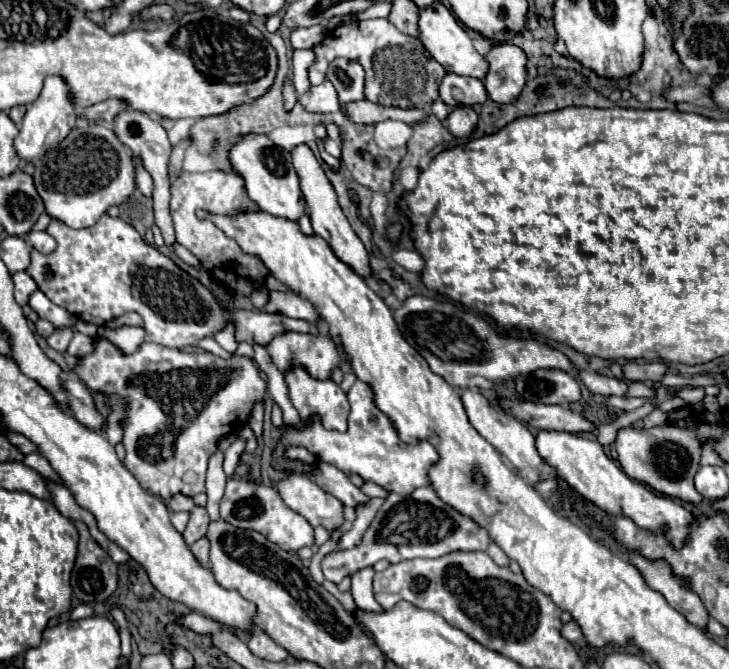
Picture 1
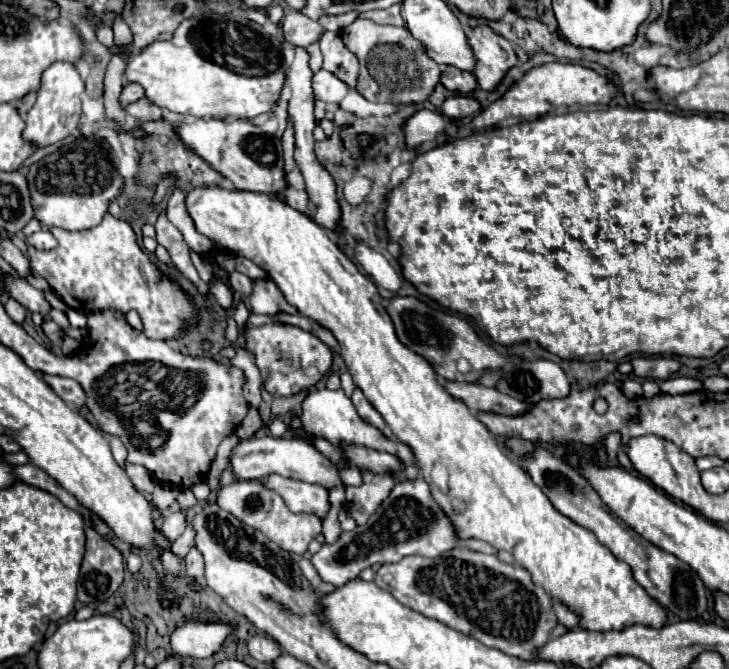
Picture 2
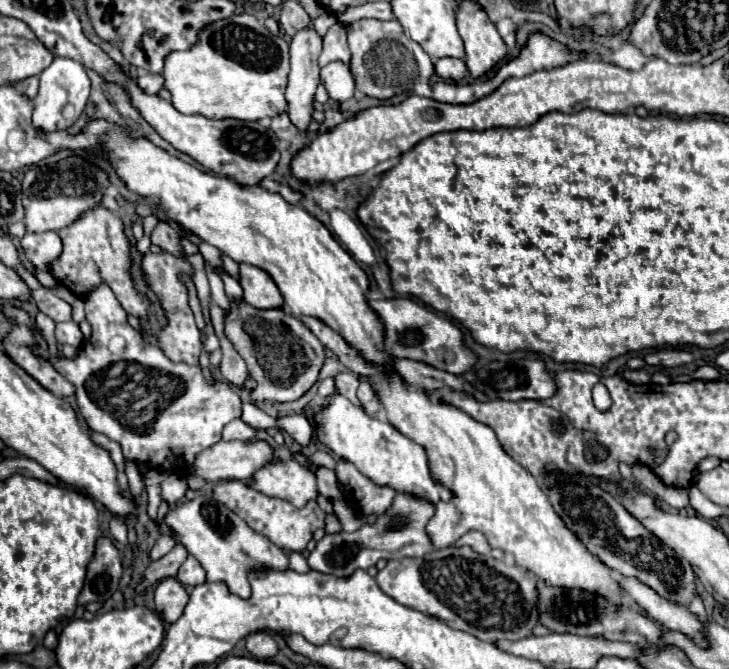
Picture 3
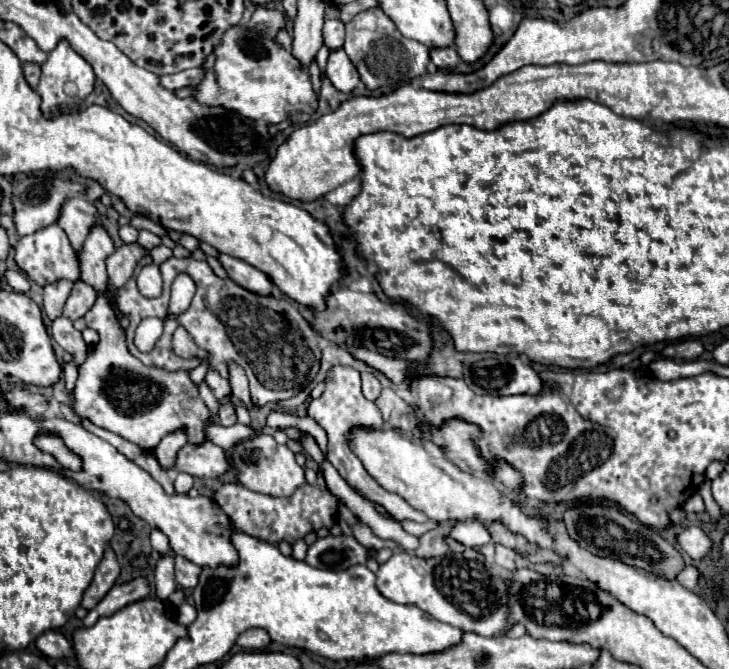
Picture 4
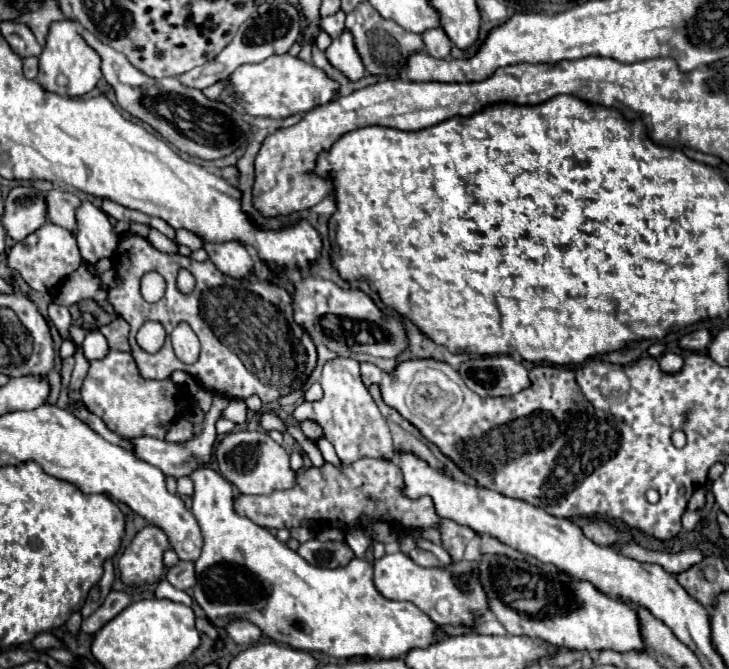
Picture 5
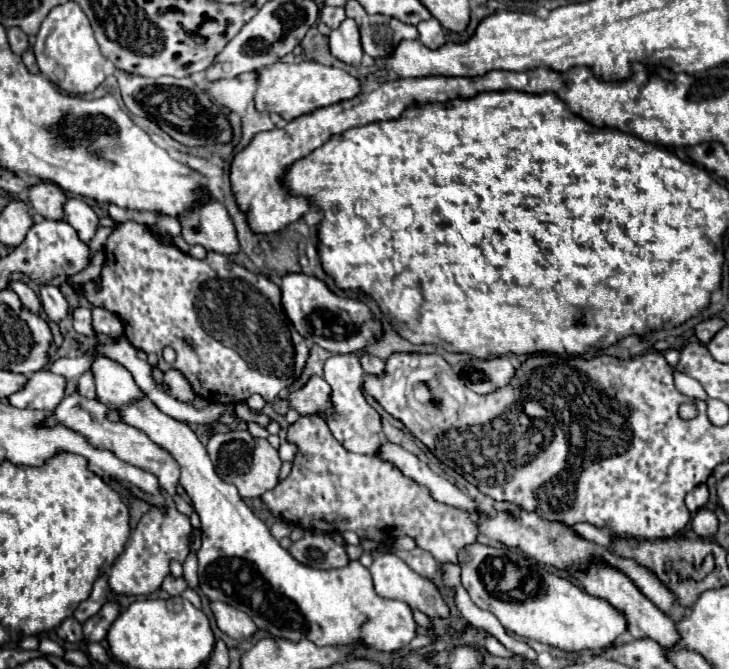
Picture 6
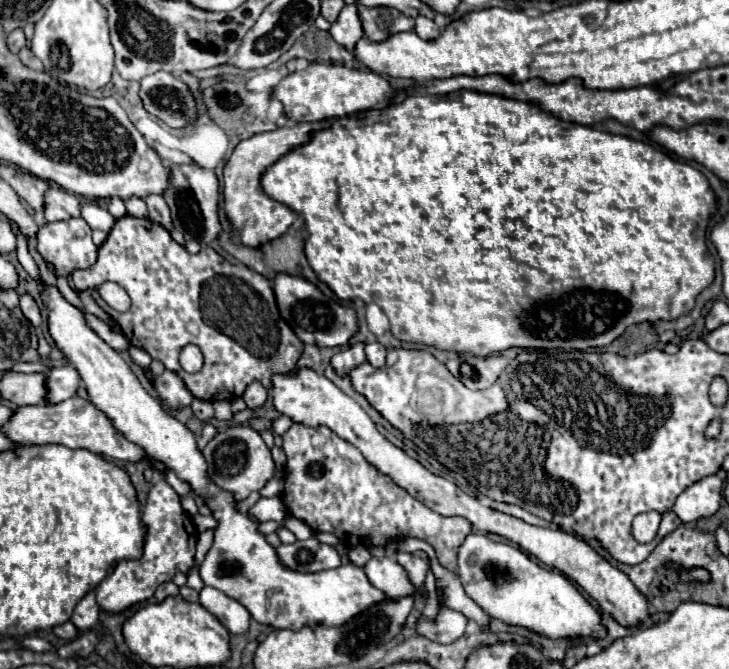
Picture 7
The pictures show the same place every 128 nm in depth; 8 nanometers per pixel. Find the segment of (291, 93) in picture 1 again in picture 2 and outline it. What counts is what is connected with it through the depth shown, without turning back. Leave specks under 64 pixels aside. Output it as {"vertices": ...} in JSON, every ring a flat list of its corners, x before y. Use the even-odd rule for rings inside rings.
{"vertices":[[288,118,288,126,286,132,282,136,282,146,284,146,284,162,286,162,286,172,290,172,294,168,294,128,292,128,292,120]]}

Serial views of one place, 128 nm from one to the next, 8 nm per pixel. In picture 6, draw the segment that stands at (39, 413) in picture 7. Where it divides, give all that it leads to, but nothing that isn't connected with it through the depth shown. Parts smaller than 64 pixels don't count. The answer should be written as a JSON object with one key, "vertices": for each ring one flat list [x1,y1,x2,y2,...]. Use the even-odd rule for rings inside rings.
{"vertices":[[78,392,70,394,70,396,64,396,62,402,58,404,58,408,52,412,52,416,46,420,48,426,54,426,54,424,64,424,76,432,80,432,82,436,86,436,96,448,104,448,104,450,112,450,120,460,124,462,130,462,134,466,140,466,148,472,154,472,160,480,160,486,170,494,174,496,176,494,176,484,178,484,178,478,180,478,180,466,178,462,172,458,172,454,164,448,160,448,158,444,154,444,144,432,140,432,138,428,132,428,124,422,110,422,106,418,106,412,108,408,104,404,100,404,98,400,90,400,90,398,84,398,80,396]]}

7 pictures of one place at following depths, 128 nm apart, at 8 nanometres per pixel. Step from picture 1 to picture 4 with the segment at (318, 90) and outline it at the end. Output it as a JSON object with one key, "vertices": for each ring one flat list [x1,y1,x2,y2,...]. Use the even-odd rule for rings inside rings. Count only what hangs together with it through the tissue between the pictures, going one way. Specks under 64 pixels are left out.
{"vertices":[[344,50,330,52,328,66,326,66,326,76,334,84,336,90,346,92,346,94,352,92,358,86,358,82,360,82,358,70,354,68,354,64,350,62,350,58,346,56]]}

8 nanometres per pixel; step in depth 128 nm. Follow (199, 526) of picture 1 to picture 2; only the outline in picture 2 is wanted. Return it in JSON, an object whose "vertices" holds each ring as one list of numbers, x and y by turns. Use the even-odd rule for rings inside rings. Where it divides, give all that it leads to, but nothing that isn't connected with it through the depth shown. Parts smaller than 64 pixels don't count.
{"vertices":[[188,524,188,526,186,526,186,530,182,532,182,536,180,536,180,538,174,542,172,552,174,552,176,556,184,558,184,556,188,554,188,550,194,546,194,536,196,536,196,532,194,532,192,524]]}

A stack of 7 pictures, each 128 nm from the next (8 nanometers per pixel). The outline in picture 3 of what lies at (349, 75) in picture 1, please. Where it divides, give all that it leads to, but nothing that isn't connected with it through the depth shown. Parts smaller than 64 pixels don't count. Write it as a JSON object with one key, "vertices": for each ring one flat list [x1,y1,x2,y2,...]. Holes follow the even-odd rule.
{"vertices":[[336,22,324,36,324,48,318,58,318,64,320,64,320,68,324,68,326,64,336,62,336,60,350,64,350,48,346,42,346,30,340,22]]}

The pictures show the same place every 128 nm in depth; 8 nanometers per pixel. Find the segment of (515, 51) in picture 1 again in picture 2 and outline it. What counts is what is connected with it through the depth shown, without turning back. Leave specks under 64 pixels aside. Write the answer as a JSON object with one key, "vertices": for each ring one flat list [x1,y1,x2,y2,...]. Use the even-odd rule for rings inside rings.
{"vertices":[[488,26,472,28,468,42,476,56,474,76,478,80,478,86,486,92,496,90,504,74,518,64,518,56,512,44,506,38,494,34]]}

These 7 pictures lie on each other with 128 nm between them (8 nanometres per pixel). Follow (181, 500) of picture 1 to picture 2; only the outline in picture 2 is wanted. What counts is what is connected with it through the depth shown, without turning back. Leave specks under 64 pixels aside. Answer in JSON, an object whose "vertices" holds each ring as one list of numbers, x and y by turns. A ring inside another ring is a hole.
{"vertices":[[182,490,176,500,178,500,178,504,180,504,182,510,190,510,190,508,194,508,198,504,198,500,192,494,192,490]]}

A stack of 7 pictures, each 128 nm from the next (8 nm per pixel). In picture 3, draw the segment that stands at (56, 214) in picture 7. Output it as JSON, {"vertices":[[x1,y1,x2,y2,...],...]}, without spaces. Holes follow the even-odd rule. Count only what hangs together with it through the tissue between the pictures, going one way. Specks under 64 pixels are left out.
{"vertices":[[106,284,90,292,86,320,92,326,92,336,82,344,74,360,66,360,64,356,50,358,46,346,40,344,30,346,34,356,48,360,76,386,76,402,88,426,116,440,126,460,140,466,162,466,170,456,176,456,172,468,190,472,194,458,204,448,220,442,222,428,240,418,240,396,228,382,206,380,200,366,168,360,154,336,138,332,128,324,124,308],[106,368,112,370,110,376],[100,372,104,374,100,376]]}

